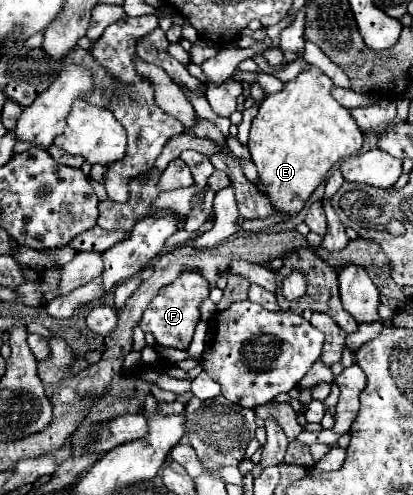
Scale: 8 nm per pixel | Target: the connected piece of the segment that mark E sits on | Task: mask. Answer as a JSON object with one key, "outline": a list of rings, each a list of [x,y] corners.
{"outline":[[[319,68],[301,72],[295,80],[273,96],[267,96],[251,124],[249,154],[257,166],[257,190],[265,194],[275,212],[285,218],[297,216],[307,198],[327,178],[327,172],[341,160],[357,154],[363,134],[349,110],[331,96],[331,78]]]}

